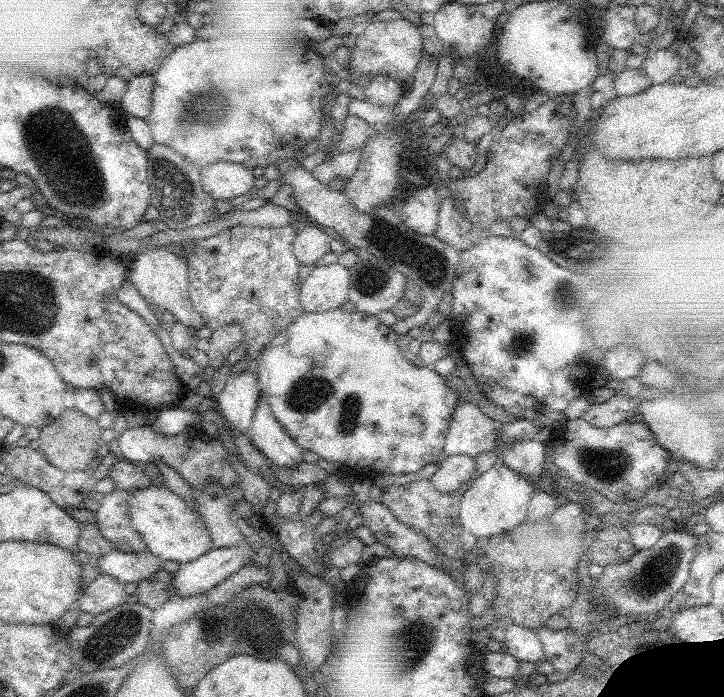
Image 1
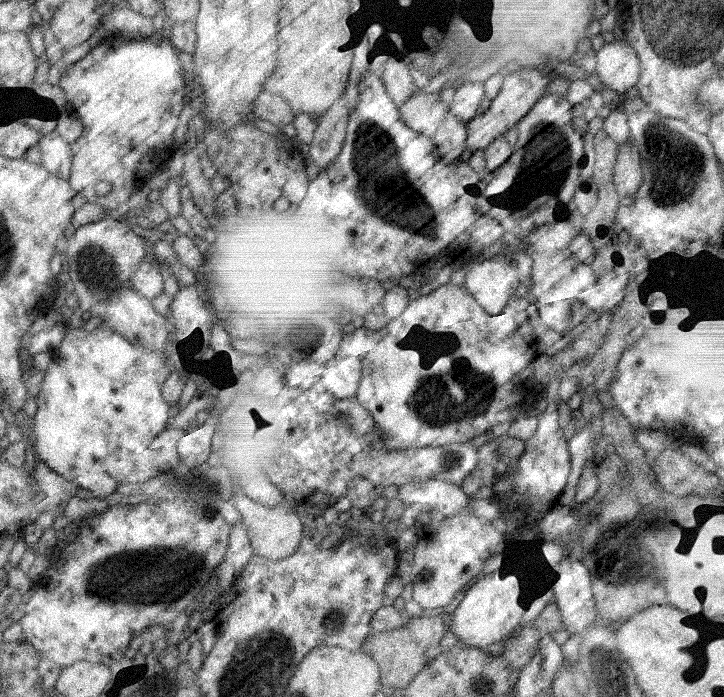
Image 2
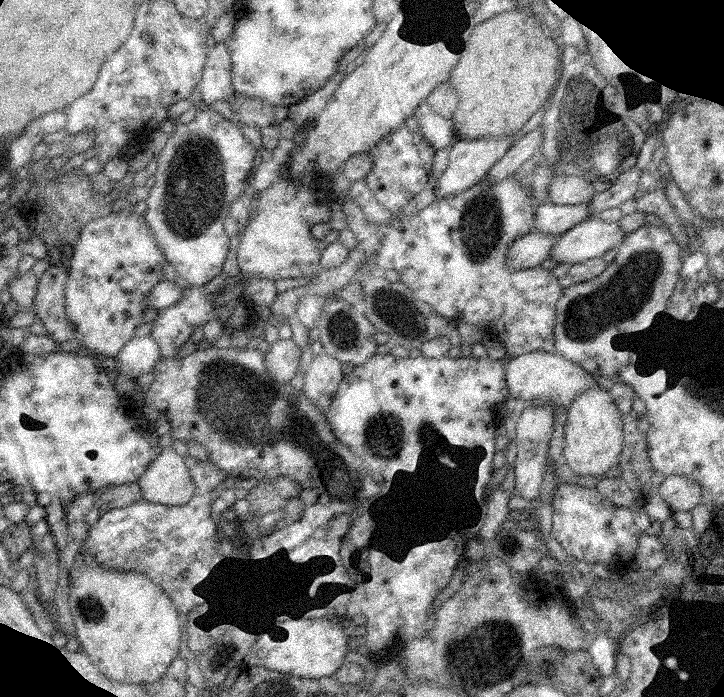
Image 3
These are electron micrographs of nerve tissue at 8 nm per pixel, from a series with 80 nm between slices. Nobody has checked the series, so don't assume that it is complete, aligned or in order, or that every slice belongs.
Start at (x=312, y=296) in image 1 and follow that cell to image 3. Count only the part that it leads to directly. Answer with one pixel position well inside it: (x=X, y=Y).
(x=323, y=375)

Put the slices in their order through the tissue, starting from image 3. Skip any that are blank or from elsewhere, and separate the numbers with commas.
3, 2, 1

